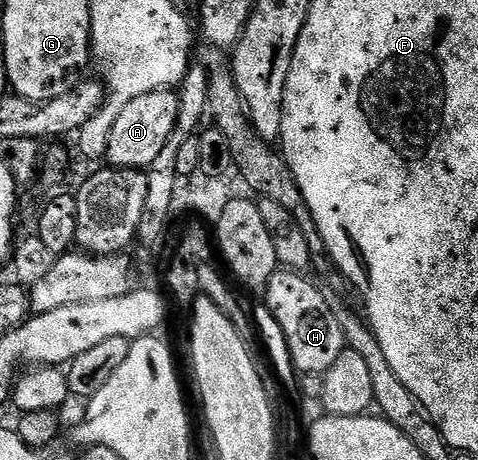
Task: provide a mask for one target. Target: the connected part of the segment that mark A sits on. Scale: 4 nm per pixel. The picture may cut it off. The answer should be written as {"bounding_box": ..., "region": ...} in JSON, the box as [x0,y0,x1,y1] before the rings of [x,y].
{"bounding_box":[108,89,178,169],"region":[[[169,89],[135,97],[121,110],[119,117],[115,117],[115,125],[111,125],[108,162],[114,167],[148,169],[177,127],[177,101],[178,96]]]}

